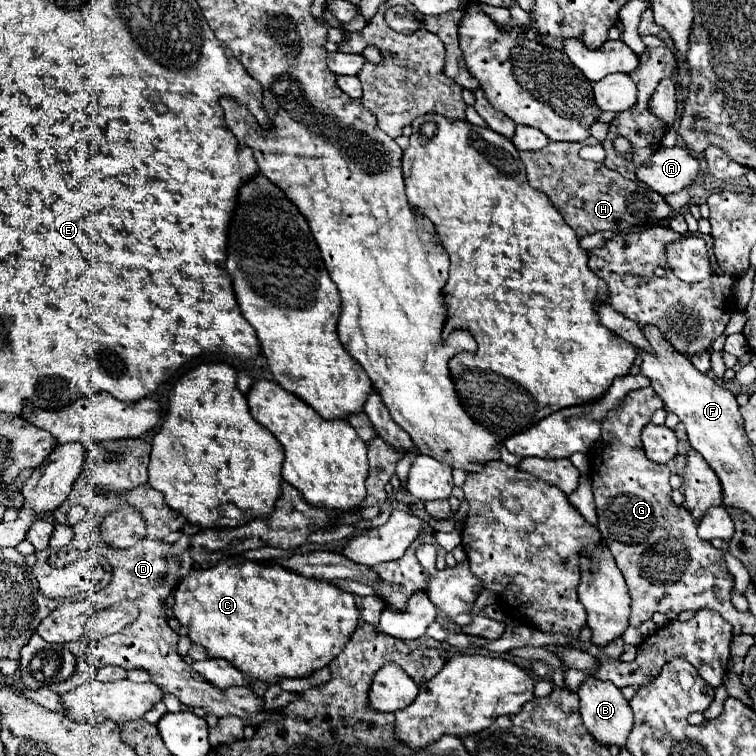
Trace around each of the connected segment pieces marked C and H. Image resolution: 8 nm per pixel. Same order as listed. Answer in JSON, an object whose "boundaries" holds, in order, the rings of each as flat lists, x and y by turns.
{"boundaries":[[[217,564,209,570,191,570,175,588,173,614,181,626,189,628,189,640,207,650,209,658,223,658,245,674,245,680,261,680,267,686,281,678,305,678,319,668,329,666,339,656,359,624,355,598,329,582,309,580,281,566,267,564]],[[591,136,585,142,549,142,541,150,521,152,529,184,551,198,553,206,561,212,577,236,587,236,599,230,617,232,633,226,647,226,673,216,673,210,663,196,651,192,645,184,627,180,619,172,605,168,605,164,579,158,579,150,587,144,597,144,597,140]]]}

